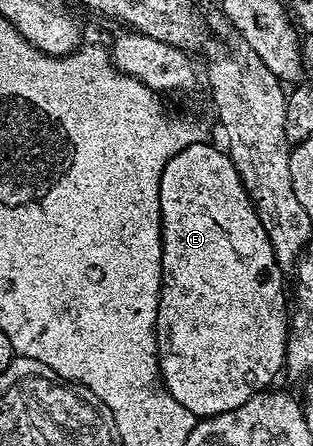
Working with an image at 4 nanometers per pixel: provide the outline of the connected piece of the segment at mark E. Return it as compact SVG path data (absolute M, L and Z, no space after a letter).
M204 140L191 143L183 148L163 168L163 176L159 184L159 202L161 204L161 292L157 299L157 361L161 367L161 381L165 389L183 408L196 414L198 419L210 418L223 412L231 412L251 396L260 394L262 390L272 387L277 373L286 365L285 349L289 343L290 315L285 314L285 282L283 271L275 260L275 252L271 248L271 240L267 240L267 232L263 232L263 224L257 215L257 209L249 198L247 188L230 160L228 153L217 146L208 146Z

